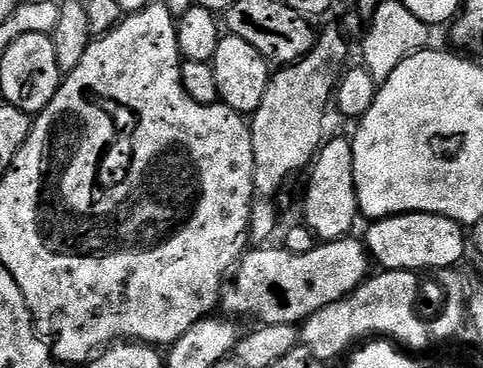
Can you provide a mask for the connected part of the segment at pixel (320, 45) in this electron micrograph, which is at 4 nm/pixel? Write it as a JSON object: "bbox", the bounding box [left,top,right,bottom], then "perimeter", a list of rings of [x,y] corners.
{"bbox":[249,30,347,244],"perimeter":[[[327,30],[318,35],[316,44],[304,58],[291,65],[276,69],[265,88],[265,97],[261,100],[261,108],[250,115],[249,125],[253,136],[253,164],[255,165],[255,199],[251,205],[250,241],[255,244],[267,244],[279,226],[279,210],[275,207],[275,197],[287,186],[287,181],[294,174],[308,169],[316,159],[321,146],[325,142],[323,121],[327,118],[327,106],[332,105],[335,87],[345,69],[347,58],[347,38],[339,30]]]}

